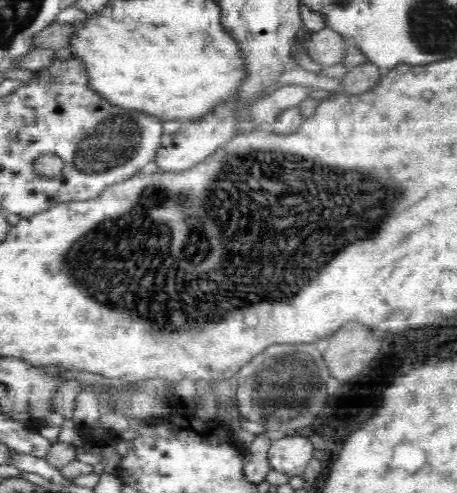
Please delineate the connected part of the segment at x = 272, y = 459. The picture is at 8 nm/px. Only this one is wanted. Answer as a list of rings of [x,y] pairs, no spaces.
[[[299,433],[274,440],[268,450],[266,464],[289,477],[302,475],[313,458],[313,445],[308,440]]]

